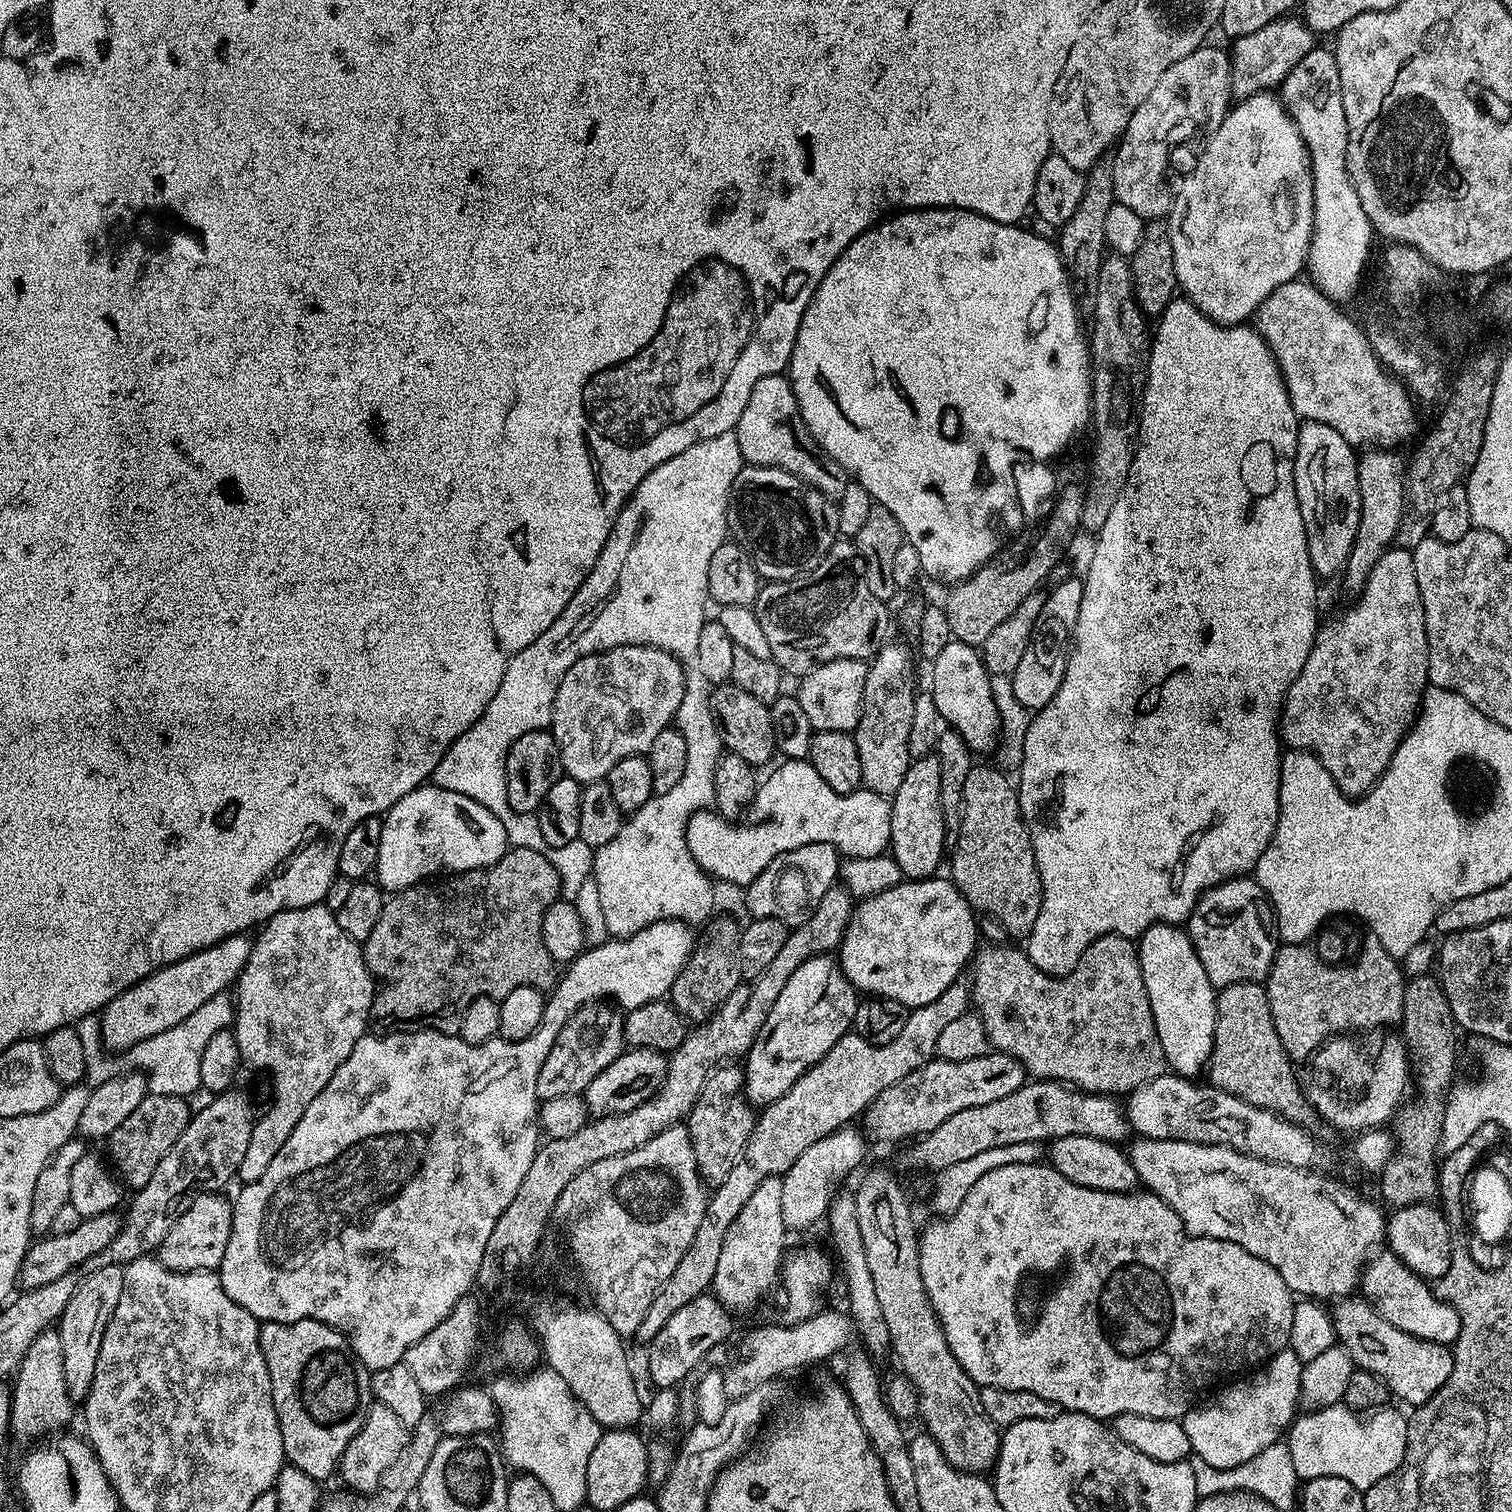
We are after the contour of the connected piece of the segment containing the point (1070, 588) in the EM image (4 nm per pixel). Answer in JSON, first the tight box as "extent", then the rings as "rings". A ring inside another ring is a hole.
{"extent":[1010,575,1084,709],"rings":[[[1079,575],[1068,576],[1061,584],[1054,585],[1052,593],[1039,605],[1032,633],[1029,634],[1029,644],[1022,654],[1022,660],[1010,675],[1014,686],[1014,698],[1018,698],[1018,702],[1022,702],[1026,709],[1044,708],[1058,690],[1058,686],[1062,684],[1066,653],[1070,648],[1072,631],[1076,629],[1078,606],[1082,604],[1083,589],[1084,582]]]}

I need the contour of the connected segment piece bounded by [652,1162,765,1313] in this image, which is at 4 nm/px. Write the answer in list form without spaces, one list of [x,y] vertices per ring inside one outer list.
[[[752,1162],[743,1166],[736,1164],[734,1170],[730,1170],[730,1178],[726,1178],[726,1182],[722,1182],[722,1186],[711,1193],[708,1208],[704,1211],[702,1226],[698,1226],[698,1234],[694,1234],[694,1242],[690,1242],[690,1250],[682,1254],[682,1262],[674,1266],[674,1274],[670,1274],[666,1290],[661,1290],[654,1298],[652,1304],[658,1304],[654,1306],[654,1310],[672,1313],[670,1306],[680,1308],[689,1298],[701,1295],[711,1285],[714,1274],[718,1270],[718,1254],[722,1246],[722,1238],[730,1222],[738,1216],[738,1210],[742,1210],[745,1197],[751,1192],[753,1183],[764,1170],[762,1166],[754,1166]]]

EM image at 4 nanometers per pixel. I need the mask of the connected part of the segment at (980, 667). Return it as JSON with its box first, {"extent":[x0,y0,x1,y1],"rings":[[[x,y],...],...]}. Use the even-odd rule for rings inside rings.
{"extent":[930,638,1000,753],"rings":[[[954,638],[932,661],[930,668],[930,691],[941,719],[962,737],[973,753],[993,751],[999,743],[1000,719],[992,698],[991,677],[981,653],[973,645]]]}

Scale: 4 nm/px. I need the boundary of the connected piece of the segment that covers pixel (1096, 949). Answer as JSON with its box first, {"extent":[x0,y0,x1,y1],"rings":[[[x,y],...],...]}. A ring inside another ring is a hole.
{"extent":[970,934,1168,1094],"rings":[[[1109,934],[1100,936],[1089,948],[1080,955],[1080,960],[1074,966],[1074,970],[1066,977],[1047,976],[1038,966],[1030,962],[1027,951],[1016,948],[1007,948],[1004,942],[996,942],[990,948],[981,947],[973,955],[970,961],[970,987],[972,990],[971,1007],[975,1015],[984,1023],[984,1029],[988,1035],[989,1045],[995,1051],[1005,1052],[1010,1058],[1014,1058],[1024,1067],[1029,1077],[1037,1080],[1055,1080],[1058,1084],[1069,1085],[1079,1091],[1089,1094],[1127,1094],[1133,1092],[1138,1086],[1150,1082],[1154,1078],[1165,1075],[1168,1068],[1168,1059],[1164,1057],[1162,1042],[1158,1038],[1158,1030],[1154,1022],[1154,1014],[1150,1010],[1150,998],[1146,994],[1146,982],[1142,978],[1142,966],[1137,945],[1129,937]]]}

